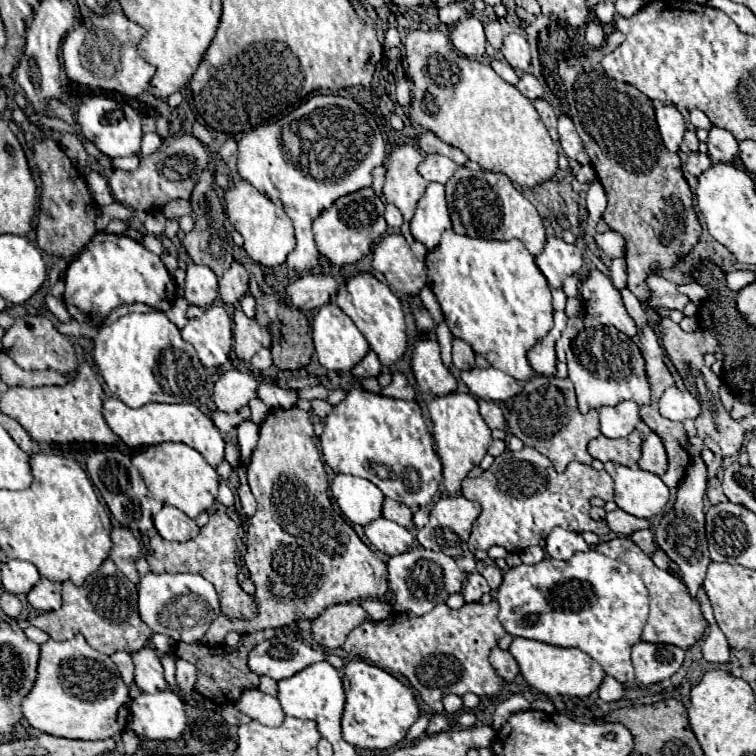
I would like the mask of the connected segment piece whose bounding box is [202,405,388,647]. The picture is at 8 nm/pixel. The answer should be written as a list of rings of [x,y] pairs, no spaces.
[[[296,405],[270,411],[260,423],[260,439],[250,455],[246,473],[258,501],[256,515],[248,523],[248,551],[244,555],[250,579],[256,585],[256,617],[232,621],[221,613],[202,637],[204,645],[220,645],[228,631],[244,635],[276,629],[292,621],[316,619],[334,603],[382,597],[386,593],[384,561],[360,541],[330,503],[328,475],[308,411]]]

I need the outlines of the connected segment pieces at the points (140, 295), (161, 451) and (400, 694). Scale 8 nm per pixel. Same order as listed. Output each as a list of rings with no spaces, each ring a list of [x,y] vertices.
[[[98,231],[84,251],[66,269],[64,303],[68,313],[78,323],[98,325],[106,313],[124,303],[144,303],[158,311],[168,311],[176,299],[174,277],[164,267],[162,259],[150,253],[142,243]]]
[[[160,443],[152,445],[131,458],[132,465],[140,471],[148,491],[162,503],[174,505],[184,511],[188,517],[196,517],[198,513],[210,509],[218,493],[218,473],[208,461],[192,447],[184,443]]]
[[[362,659],[348,661],[342,673],[346,705],[342,715],[342,737],[362,749],[392,749],[406,739],[408,729],[418,719],[418,703],[412,691],[384,669],[364,663]]]

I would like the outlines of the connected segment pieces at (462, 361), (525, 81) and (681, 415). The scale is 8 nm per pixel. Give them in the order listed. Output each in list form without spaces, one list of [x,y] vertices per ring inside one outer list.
[[[452,337],[452,361],[454,361],[454,367],[456,369],[472,369],[476,363],[474,363],[474,349],[460,337]]]
[[[524,73],[524,75],[520,77],[520,81],[516,83],[516,87],[518,87],[518,91],[522,91],[528,99],[538,99],[538,97],[542,97],[542,85],[540,85],[540,81],[538,81],[532,73]]]
[[[678,387],[666,389],[658,405],[660,405],[660,415],[672,421],[696,419],[702,411],[700,403],[688,391],[680,391]]]

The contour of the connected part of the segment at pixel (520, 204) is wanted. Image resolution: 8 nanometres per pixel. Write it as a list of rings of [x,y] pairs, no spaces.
[[[460,167],[446,183],[446,201],[450,209],[452,229],[456,233],[498,241],[520,239],[532,255],[542,253],[546,243],[542,217],[538,215],[536,207],[516,191],[512,181],[504,173],[472,171]]]

